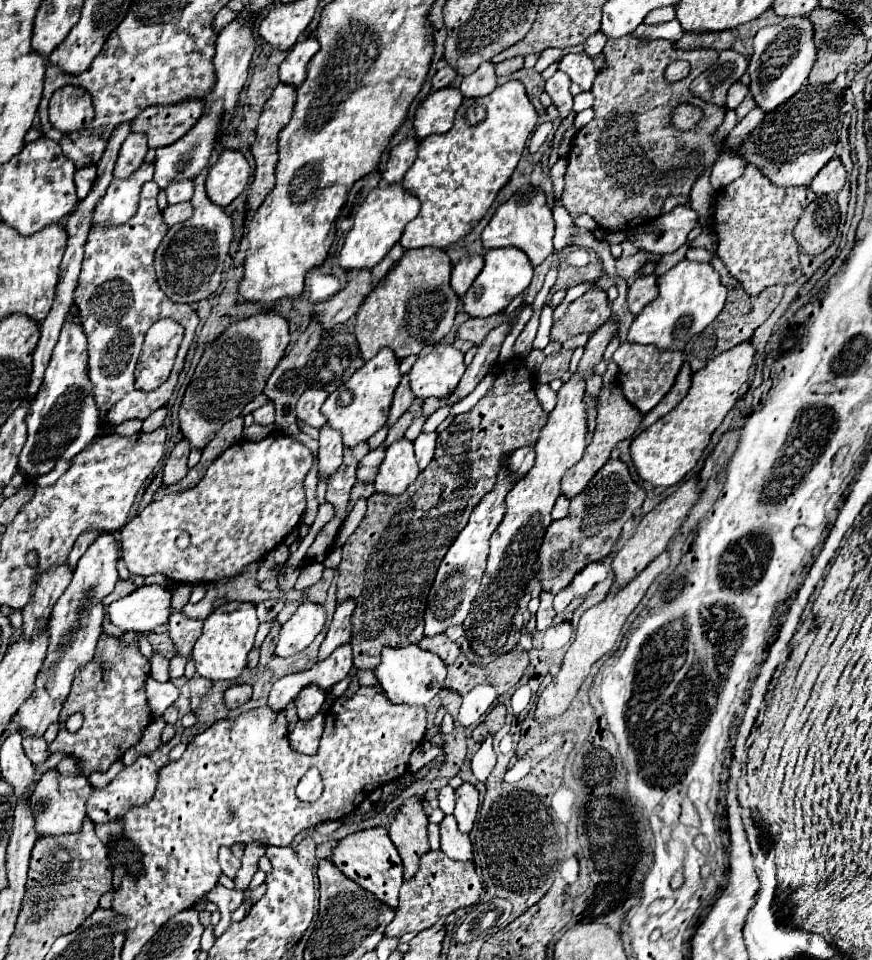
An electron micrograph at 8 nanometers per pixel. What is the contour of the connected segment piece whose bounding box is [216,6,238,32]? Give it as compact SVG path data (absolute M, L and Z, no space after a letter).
M224 6L224 8L216 14L216 32L220 32L230 20L234 20L234 16L238 16L238 12L234 12L230 6Z

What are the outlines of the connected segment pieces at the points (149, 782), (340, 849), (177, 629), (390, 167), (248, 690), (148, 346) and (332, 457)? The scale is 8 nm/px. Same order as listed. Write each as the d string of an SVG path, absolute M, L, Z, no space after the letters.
M140 756L132 766L124 766L122 772L106 788L94 788L92 796L86 802L88 818L94 824L120 822L130 808L144 806L144 804L148 804L152 800L154 790L156 790L156 782L158 782L158 768L156 768L156 764L148 756Z
M378 826L378 828L368 828L368 830L346 836L334 848L332 860L348 878L352 878L352 880L356 878L356 884L360 884L368 892L376 894L390 908L394 908L394 910L398 908L398 890L404 880L404 876L402 876L404 870L402 870L400 854L398 854L396 846L392 844L392 840L388 838L386 828Z
M174 612L170 616L170 622L168 622L168 634L170 638L174 640L176 644L176 650L178 654L182 656L188 656L194 642L200 638L202 634L202 620L194 620L194 618L188 618L184 616L182 612Z
M408 138L400 146L392 148L390 160L388 160L386 170L382 174L384 182L386 184L400 184L404 174L408 172L408 168L414 164L416 154L418 154L418 140L416 138Z
M250 684L230 686L230 688L226 690L226 694L224 694L224 700L226 700L226 706L228 706L228 708L242 706L242 704L246 704L250 698L252 698L252 686L250 686Z
M160 320L152 324L134 372L134 386L138 390L150 392L168 380L182 336L184 328L174 320Z
M328 424L320 428L320 452L318 452L318 472L328 478L340 464L342 464L342 452L344 452L344 442L342 434Z

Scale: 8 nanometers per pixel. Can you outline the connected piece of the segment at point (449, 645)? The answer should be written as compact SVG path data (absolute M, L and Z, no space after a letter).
M438 634L438 636L430 636L430 638L424 636L418 642L418 646L422 650L430 650L430 652L438 654L446 664L452 664L460 654L460 646L456 642L452 642L446 634Z

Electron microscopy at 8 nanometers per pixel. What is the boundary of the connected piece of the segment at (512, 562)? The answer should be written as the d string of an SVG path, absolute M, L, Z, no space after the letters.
M610 322L598 328L588 344L580 362L580 376L572 376L558 392L558 404L548 416L546 426L540 432L536 442L536 464L532 470L508 492L506 496L506 516L500 528L492 534L488 566L482 578L480 592L470 608L468 618L464 620L464 634L476 656L496 654L508 640L508 632L514 628L514 614L518 612L518 602L526 592L528 582L536 574L538 550L544 538L546 528L552 524L552 508L556 498L562 494L560 480L568 468L572 468L584 454L586 448L586 410L584 410L584 376L594 370L600 362L604 348L608 346L612 334L616 334L618 322Z

